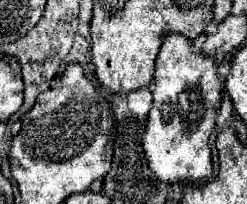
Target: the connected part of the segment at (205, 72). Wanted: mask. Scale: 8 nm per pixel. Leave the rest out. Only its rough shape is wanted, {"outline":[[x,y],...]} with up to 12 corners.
{"outline":[[166,36],[142,148],[160,182],[212,176],[214,58]]}

